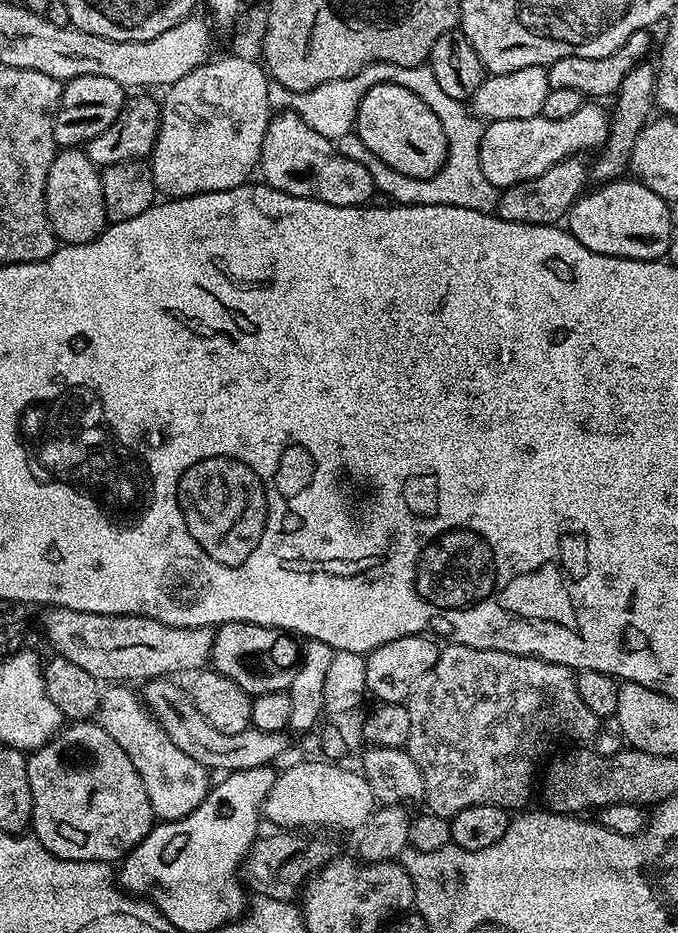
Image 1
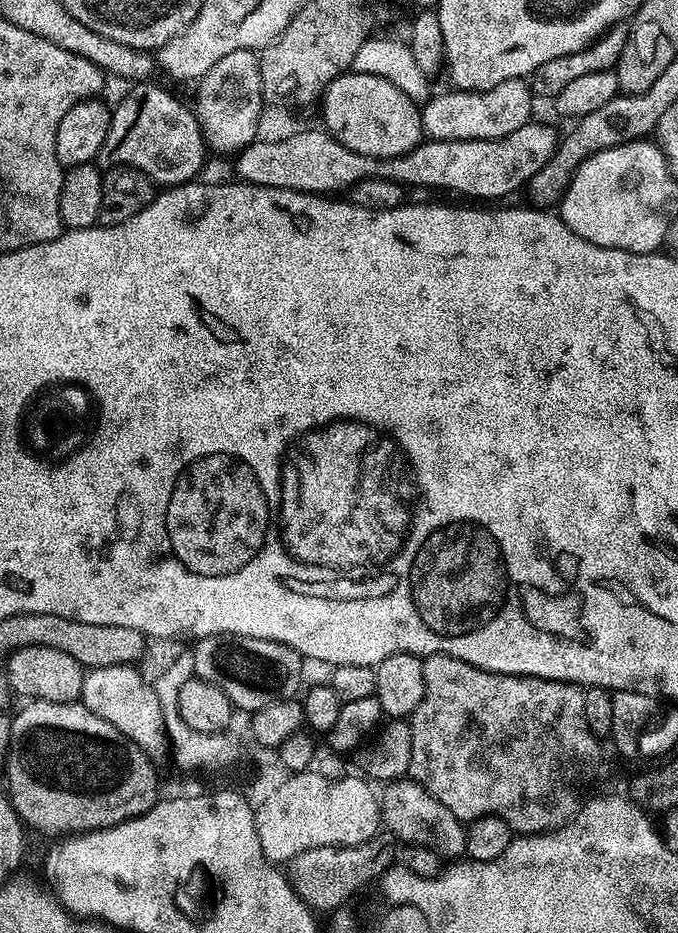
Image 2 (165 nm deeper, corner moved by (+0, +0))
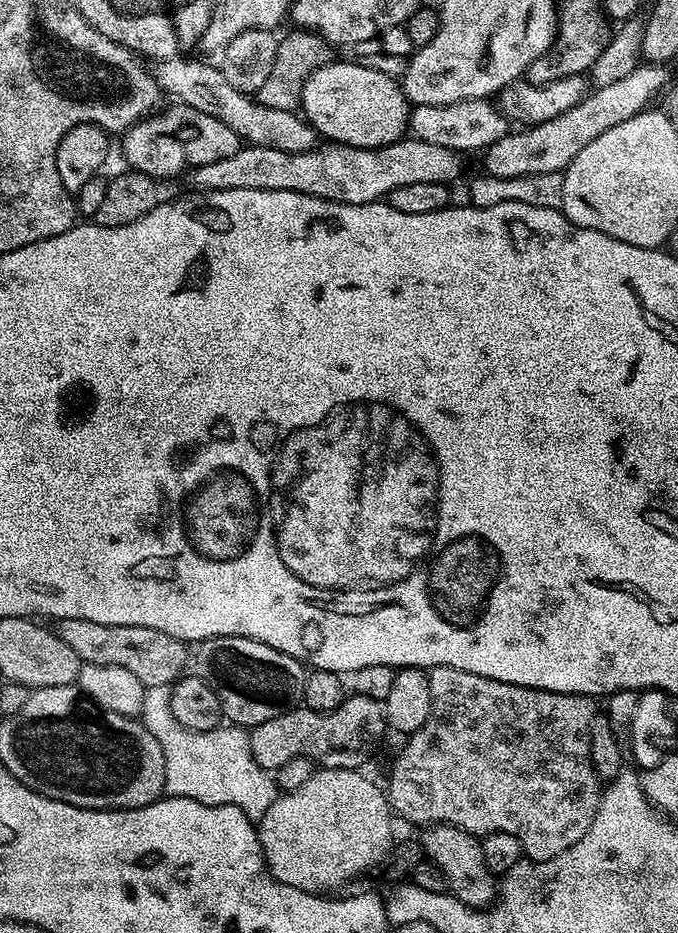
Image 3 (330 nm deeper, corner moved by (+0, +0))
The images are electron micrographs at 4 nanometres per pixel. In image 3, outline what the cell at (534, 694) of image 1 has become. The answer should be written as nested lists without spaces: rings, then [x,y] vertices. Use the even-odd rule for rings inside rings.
[[[437,666],[428,672],[430,682],[430,698],[432,709],[430,718],[418,731],[407,737],[408,745],[404,753],[392,764],[392,777],[386,783],[388,803],[395,815],[419,826],[435,826],[450,824],[469,832],[471,836],[483,838],[490,834],[514,834],[524,847],[524,855],[530,860],[549,860],[577,844],[590,830],[596,817],[602,795],[602,781],[597,776],[590,758],[590,730],[594,709],[593,701],[587,696],[576,696],[572,692],[547,692],[541,688],[523,688],[517,684],[498,682],[494,678],[486,678],[478,674],[470,674],[466,670],[454,670],[450,666]]]

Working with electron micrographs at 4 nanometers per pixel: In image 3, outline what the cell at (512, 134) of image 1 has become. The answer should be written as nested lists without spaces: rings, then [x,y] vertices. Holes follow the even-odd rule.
[[[415,138],[396,140],[381,148],[355,148],[324,142],[302,154],[270,150],[270,146],[242,146],[238,154],[191,169],[192,188],[214,190],[294,190],[343,204],[374,204],[383,201],[398,186],[414,182],[448,184],[460,176],[461,153],[446,146],[433,146]]]

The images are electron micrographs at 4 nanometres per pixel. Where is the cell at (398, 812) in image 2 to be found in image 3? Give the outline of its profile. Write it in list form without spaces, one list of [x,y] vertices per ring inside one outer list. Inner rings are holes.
[[[450,824],[428,826],[419,833],[418,839],[424,848],[424,855],[431,863],[442,870],[446,878],[451,895],[454,895],[466,906],[477,910],[484,910],[497,899],[497,877],[486,866],[486,854],[482,854],[480,840],[464,832],[460,828],[453,828]]]

